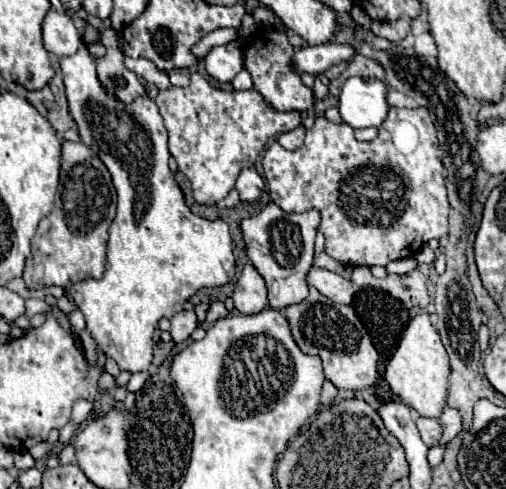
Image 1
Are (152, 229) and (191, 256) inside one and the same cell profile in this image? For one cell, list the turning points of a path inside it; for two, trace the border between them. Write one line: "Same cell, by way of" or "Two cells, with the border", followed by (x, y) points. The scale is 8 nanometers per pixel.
Same cell, by way of (171, 239)

